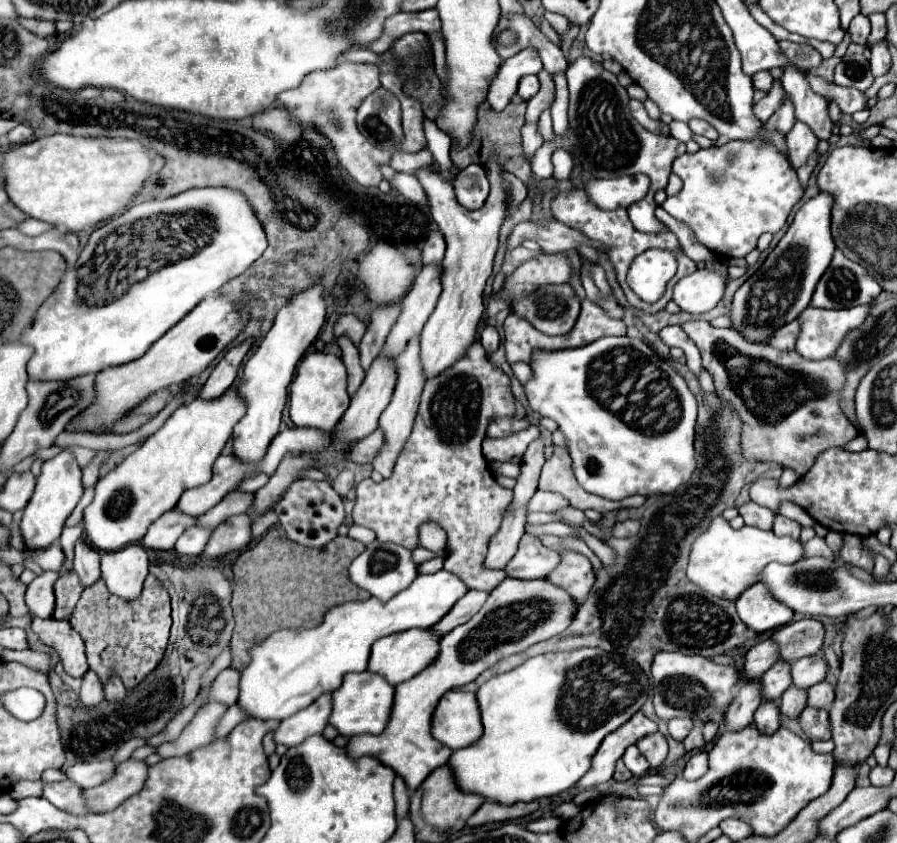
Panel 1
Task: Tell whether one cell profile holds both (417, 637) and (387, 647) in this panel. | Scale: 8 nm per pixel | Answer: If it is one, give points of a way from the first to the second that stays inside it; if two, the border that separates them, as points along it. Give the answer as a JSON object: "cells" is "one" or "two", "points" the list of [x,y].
{"cells":"one","points":[[388,652]]}

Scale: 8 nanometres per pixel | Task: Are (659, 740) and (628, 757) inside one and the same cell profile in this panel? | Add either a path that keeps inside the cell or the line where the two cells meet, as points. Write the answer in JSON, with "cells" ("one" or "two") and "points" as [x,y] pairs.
{"cells":"two","points":[[637,745],[637,748],[639,748],[641,754],[647,759],[647,762],[649,762],[650,769],[652,771]]}

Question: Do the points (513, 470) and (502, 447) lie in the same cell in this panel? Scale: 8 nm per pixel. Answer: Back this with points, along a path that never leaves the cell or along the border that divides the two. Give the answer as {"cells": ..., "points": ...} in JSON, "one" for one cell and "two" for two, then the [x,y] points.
{"cells":"two","points":[[490,463],[492,461],[499,461],[512,462],[520,465]]}

